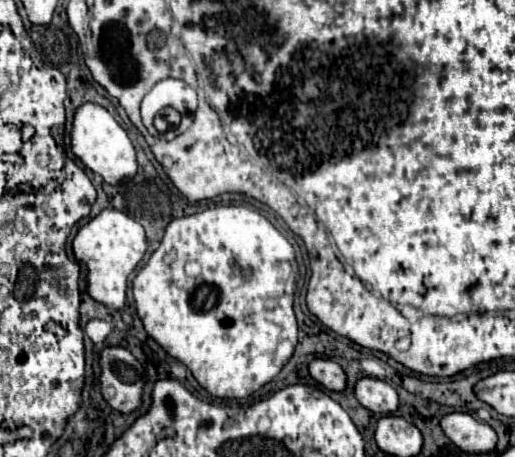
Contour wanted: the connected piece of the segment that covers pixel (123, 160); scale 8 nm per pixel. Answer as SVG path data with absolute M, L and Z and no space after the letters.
M87 102L75 110L73 128L71 128L71 150L91 172L99 174L107 184L117 184L125 178L133 178L137 172L135 148L129 140L127 132L99 104Z

